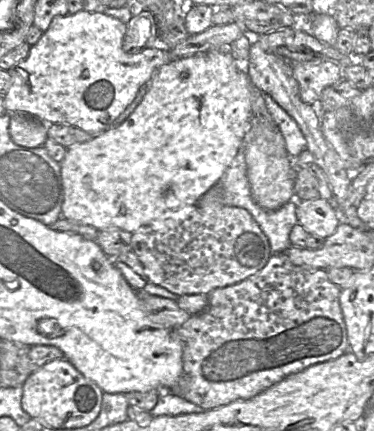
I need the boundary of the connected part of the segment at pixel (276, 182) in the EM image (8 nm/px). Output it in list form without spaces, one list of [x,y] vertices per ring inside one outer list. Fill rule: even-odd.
[[[253,123],[243,138],[243,148],[253,200],[267,210],[276,210],[290,201],[295,193],[295,157],[287,152],[285,139],[277,125],[272,129],[263,123]]]

